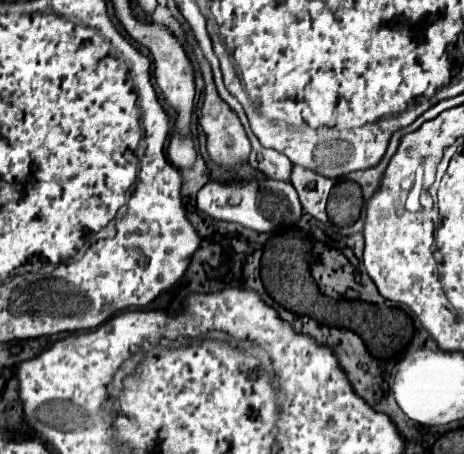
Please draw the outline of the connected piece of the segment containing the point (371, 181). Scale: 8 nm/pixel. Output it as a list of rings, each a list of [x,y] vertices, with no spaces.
[[[388,144],[388,150],[386,150],[386,154],[384,154],[384,158],[380,160],[378,166],[366,168],[366,170],[358,170],[358,172],[350,172],[350,178],[356,180],[362,186],[364,198],[370,198],[374,194],[374,188],[378,188],[378,180],[382,178],[382,170],[386,170],[390,158],[392,158],[392,154],[390,154],[390,144]]]

